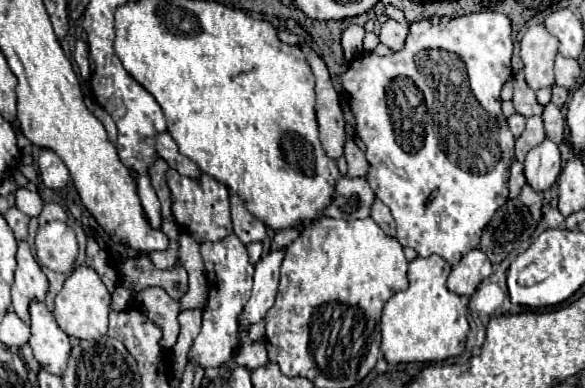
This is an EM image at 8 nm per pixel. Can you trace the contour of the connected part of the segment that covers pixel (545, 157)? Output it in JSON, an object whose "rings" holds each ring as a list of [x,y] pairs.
{"rings":[[[544,139],[538,147],[534,147],[524,161],[526,183],[532,185],[538,193],[550,189],[560,175],[560,149],[554,141]]]}

